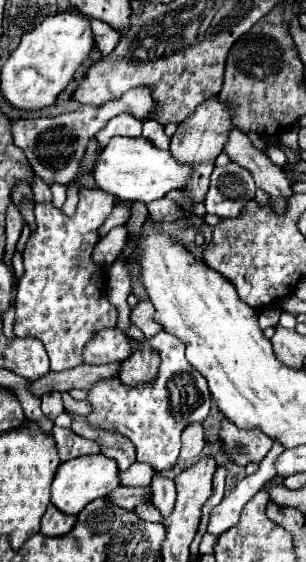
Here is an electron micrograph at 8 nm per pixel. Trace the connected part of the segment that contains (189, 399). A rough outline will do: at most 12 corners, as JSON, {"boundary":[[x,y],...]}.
{"boundary":[[149,339],[153,383],[89,389],[91,425],[119,431],[137,461],[175,465],[181,433],[211,407],[183,343]]}

